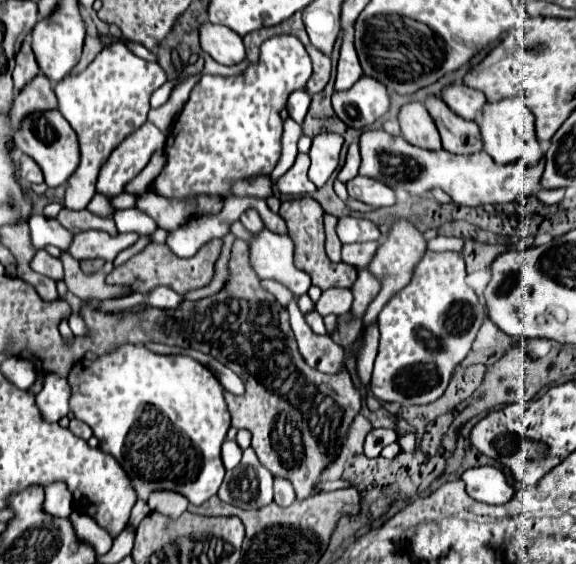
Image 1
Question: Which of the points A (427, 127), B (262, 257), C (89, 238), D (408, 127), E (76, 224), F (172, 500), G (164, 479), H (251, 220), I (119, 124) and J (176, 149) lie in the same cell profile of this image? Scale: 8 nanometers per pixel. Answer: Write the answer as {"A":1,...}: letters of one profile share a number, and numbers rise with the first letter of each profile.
{"A":1,"B":2,"C":3,"D":1,"E":4,"F":5,"G":6,"H":7,"I":8,"J":9}

